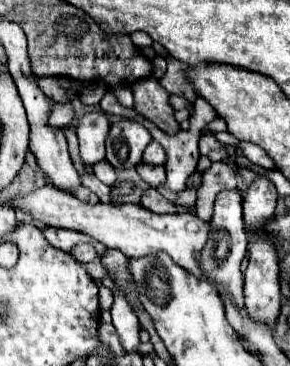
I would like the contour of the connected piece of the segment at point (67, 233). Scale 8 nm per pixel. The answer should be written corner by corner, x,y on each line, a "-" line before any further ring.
45,226
43,228
43,236
45,236
45,240
53,246
53,248
59,248
59,250
63,250
63,252
71,252
71,248
73,246
77,246
77,244
81,243
91,243
99,256
102,256
106,251
106,247
94,240
93,238
87,234
77,232
75,230
63,230
63,228
49,228
49,226

